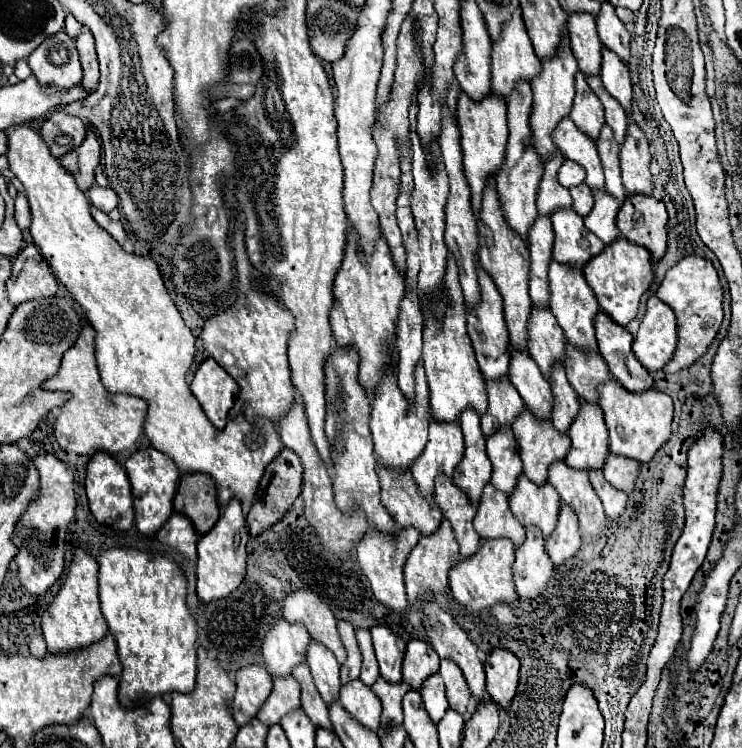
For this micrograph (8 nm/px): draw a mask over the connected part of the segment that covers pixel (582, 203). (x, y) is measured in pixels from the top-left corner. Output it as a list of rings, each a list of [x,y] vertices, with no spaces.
[[[579,184],[571,188],[571,196],[573,196],[573,210],[579,216],[587,216],[593,208],[593,192],[589,190],[587,184]]]

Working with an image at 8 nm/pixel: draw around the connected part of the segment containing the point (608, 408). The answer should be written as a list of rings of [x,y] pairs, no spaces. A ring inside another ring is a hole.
[[[615,380],[601,384],[599,392],[599,406],[605,414],[605,424],[609,430],[609,450],[617,456],[627,456],[639,460],[641,464],[647,464],[671,436],[673,400],[667,394],[653,388],[641,394],[625,392],[625,388]]]

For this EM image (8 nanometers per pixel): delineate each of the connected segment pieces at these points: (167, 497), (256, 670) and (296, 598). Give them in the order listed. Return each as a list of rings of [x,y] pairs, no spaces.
[[[145,448],[137,450],[127,462],[125,470],[131,482],[131,492],[133,492],[133,508],[135,508],[135,526],[143,536],[153,536],[173,514],[173,496],[177,490],[179,482],[179,472],[175,464],[161,454],[155,448]]]
[[[247,666],[237,672],[237,692],[231,704],[233,718],[239,726],[245,726],[251,718],[257,716],[265,700],[269,698],[269,692],[273,690],[271,682],[273,678],[263,666]]]
[[[297,590],[283,600],[283,618],[289,622],[301,622],[309,630],[311,638],[327,646],[339,664],[347,660],[347,652],[337,634],[337,620],[327,604],[311,590]]]

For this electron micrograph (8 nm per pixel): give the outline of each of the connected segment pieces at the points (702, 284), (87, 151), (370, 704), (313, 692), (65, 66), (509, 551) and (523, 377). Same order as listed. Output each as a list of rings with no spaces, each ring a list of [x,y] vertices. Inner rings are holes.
[[[687,256],[679,260],[663,278],[661,286],[657,288],[657,298],[671,306],[671,310],[677,316],[677,334],[679,344],[669,360],[669,364],[663,368],[667,374],[679,372],[683,368],[689,368],[697,358],[701,358],[707,352],[707,346],[713,342],[721,320],[723,320],[723,288],[717,276],[715,266],[701,258],[701,256]]]
[[[89,128],[85,142],[77,150],[73,150],[73,152],[65,154],[65,158],[61,158],[61,164],[75,176],[77,186],[83,192],[87,192],[95,184],[95,168],[99,166],[99,154],[101,154],[99,138]]]
[[[351,680],[347,686],[341,688],[339,702],[357,722],[361,722],[371,732],[377,732],[381,718],[381,702],[369,686],[365,686],[361,680]]]
[[[301,664],[301,668],[297,666],[293,670],[293,678],[301,684],[301,710],[305,710],[305,714],[309,716],[309,720],[317,726],[317,728],[325,728],[325,730],[333,730],[333,724],[329,720],[329,710],[327,710],[327,704],[321,700],[315,684],[313,684],[313,678],[311,678],[311,672],[309,672],[309,666],[307,664]]]
[[[65,32],[49,36],[29,58],[29,68],[41,86],[73,88],[81,84],[81,62],[75,48],[75,40],[69,40]]]
[[[485,540],[481,544],[481,550],[463,562],[459,562],[449,572],[449,586],[453,592],[453,598],[457,604],[471,612],[489,612],[495,604],[515,604],[517,592],[511,576],[511,566],[515,560],[515,548],[511,540]]]
[[[511,348],[509,380],[525,400],[525,406],[537,420],[551,420],[553,412],[553,392],[551,384],[541,376],[537,364],[527,352],[517,352]]]

